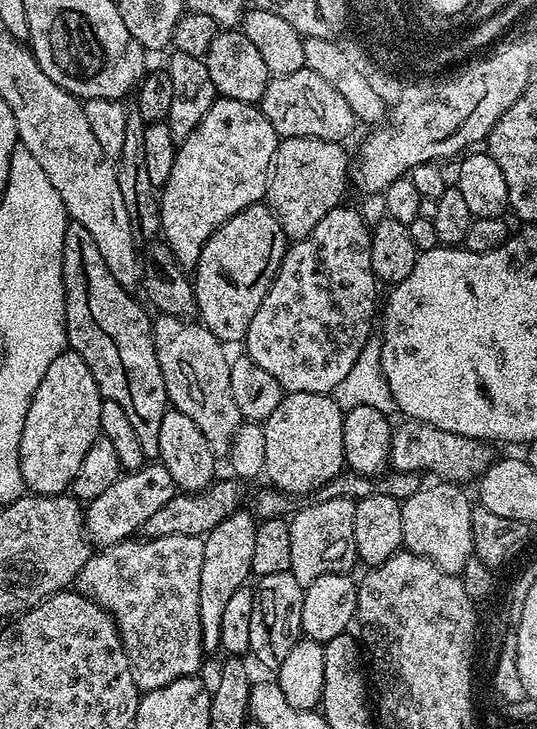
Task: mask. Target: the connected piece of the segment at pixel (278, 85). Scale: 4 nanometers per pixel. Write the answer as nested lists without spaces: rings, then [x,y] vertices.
[[[309,68],[294,70],[294,74],[272,76],[258,107],[262,114],[266,114],[270,126],[274,126],[277,137],[280,138],[318,138],[319,140],[344,142],[351,134],[352,127],[357,127],[358,124],[356,115],[350,110],[346,98],[342,98],[342,94],[338,94],[338,90],[334,90],[334,86],[330,86],[330,82],[326,82],[326,78],[314,74],[314,70]]]

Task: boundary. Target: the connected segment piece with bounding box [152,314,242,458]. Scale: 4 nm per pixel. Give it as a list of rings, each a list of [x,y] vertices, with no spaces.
[[[157,315],[152,320],[152,337],[169,405],[202,430],[215,456],[227,457],[242,417],[230,394],[230,356],[224,353],[225,345],[203,324],[182,316]]]

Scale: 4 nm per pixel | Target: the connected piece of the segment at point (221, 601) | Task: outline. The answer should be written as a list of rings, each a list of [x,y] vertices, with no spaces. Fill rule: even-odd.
[[[237,510],[227,516],[214,530],[203,537],[202,578],[198,586],[198,618],[202,622],[202,642],[205,653],[220,648],[222,614],[234,590],[245,587],[252,576],[254,562],[254,534],[258,523],[251,511]]]

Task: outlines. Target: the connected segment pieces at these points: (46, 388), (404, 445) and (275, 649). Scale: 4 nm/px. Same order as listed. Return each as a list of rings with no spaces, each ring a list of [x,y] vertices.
[[[65,350],[46,366],[46,375],[38,386],[34,398],[30,402],[30,410],[26,410],[26,422],[22,426],[20,439],[20,469],[25,489],[37,496],[58,496],[67,493],[72,486],[74,474],[82,467],[86,459],[86,450],[94,446],[100,437],[100,402],[101,394],[98,382],[94,382],[94,374],[90,374],[90,366],[82,362],[76,352]]]
[[[405,419],[404,424],[395,425],[392,433],[392,446],[389,454],[390,464],[397,472],[418,472],[427,474],[433,472],[433,477],[444,482],[451,482],[461,486],[467,485],[467,480],[479,481],[485,470],[494,463],[492,456],[493,445],[491,443],[475,440],[469,436],[455,436],[446,430],[438,430],[438,426],[430,426],[421,420]]]
[[[292,571],[266,574],[255,583],[254,614],[250,614],[250,652],[251,655],[256,655],[258,663],[265,664],[269,670],[275,670],[302,638],[300,627],[305,585],[300,584],[298,578],[294,578]]]

